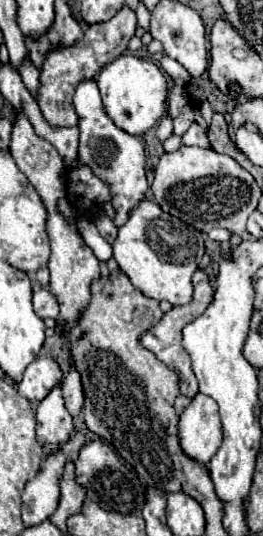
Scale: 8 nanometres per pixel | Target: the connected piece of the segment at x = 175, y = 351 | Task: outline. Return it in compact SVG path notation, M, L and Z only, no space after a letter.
M200 269L192 275L192 285L194 285L194 297L192 297L192 301L190 301L188 305L176 305L176 307L172 307L168 313L164 313L164 317L162 317L152 329L148 329L148 331L140 337L140 345L142 345L144 349L152 351L158 359L162 359L162 361L166 361L168 365L172 365L172 369L174 369L174 371L178 373L178 377L180 377L180 393L186 395L186 397L194 397L194 395L198 393L198 381L196 381L196 375L194 375L194 371L192 371L190 359L188 359L188 355L186 355L186 351L182 349L182 343L180 343L180 341L182 341L182 329L184 329L186 323L194 321L196 317L200 317L200 315L204 313L206 305L212 301L212 295L214 295L214 287L210 285L206 273L202 273Z

